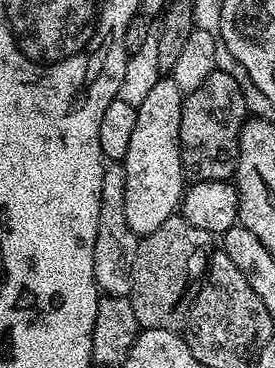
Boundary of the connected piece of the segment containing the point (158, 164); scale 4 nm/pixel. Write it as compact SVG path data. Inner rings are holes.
M162 77L137 108L136 125L124 160L124 217L139 237L152 233L152 229L160 229L160 225L179 210L182 202L184 176L178 134L183 98L184 92L175 85L173 78Z

